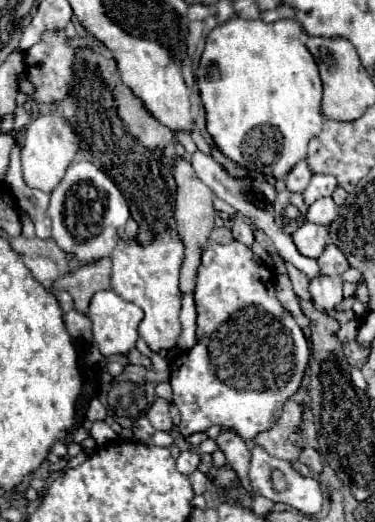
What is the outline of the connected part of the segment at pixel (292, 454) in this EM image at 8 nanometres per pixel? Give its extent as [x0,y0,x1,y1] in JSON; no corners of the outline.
[257,399,301,461]

